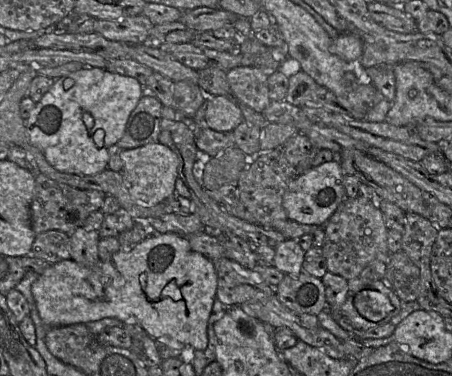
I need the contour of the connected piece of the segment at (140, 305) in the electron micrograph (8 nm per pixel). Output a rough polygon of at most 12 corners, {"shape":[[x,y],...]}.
{"shape":[[154,234],[31,287],[47,326],[116,318],[200,351],[214,263]]}

